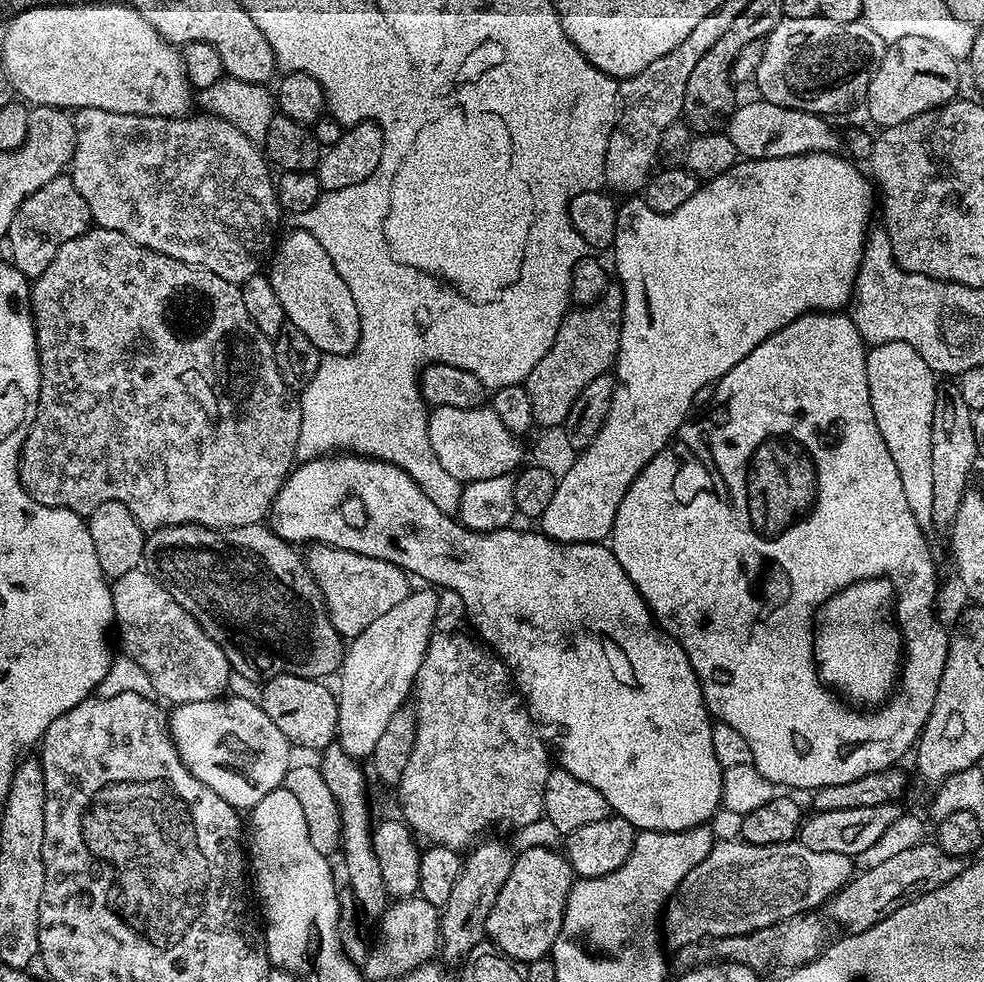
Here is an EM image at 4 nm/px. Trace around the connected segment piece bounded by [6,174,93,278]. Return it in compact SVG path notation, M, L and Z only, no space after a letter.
M71 175L56 176L38 190L34 190L18 206L6 237L6 243L12 247L11 263L15 264L24 276L40 276L46 266L50 266L54 254L58 254L62 245L70 242L70 238L78 238L91 227L93 223L90 206L86 206L86 198L78 194Z

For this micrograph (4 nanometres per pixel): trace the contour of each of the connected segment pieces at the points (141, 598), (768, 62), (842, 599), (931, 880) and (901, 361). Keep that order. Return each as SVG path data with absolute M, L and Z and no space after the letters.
M137 570L115 577L111 581L112 615L115 631L120 631L123 655L133 659L149 675L157 697L169 700L169 705L206 702L223 697L229 691L229 680L234 668L228 665L223 643L215 644L213 637L204 631L194 617L172 597L151 571Z
M819 15L814 18L790 18L785 16L774 26L774 30L764 39L762 62L754 81L763 99L774 102L774 106L786 106L794 110L812 112L815 116L832 118L835 112L844 112L855 100L863 101L868 95L868 87L882 62L886 42L870 30L863 19L854 22L834 22Z
M883 578L860 580L828 600L818 620L820 629L814 632L816 667L825 685L831 686L837 693L845 692L840 694L849 701L857 700L852 702L860 706L885 703L902 667L902 644L893 616L892 583Z
M925 842L891 856L879 866L865 868L859 874L853 875L846 887L832 897L826 911L836 923L844 927L845 933L865 932L870 930L870 926L894 914L894 910L946 886L955 876L961 876L965 867L965 857L951 856L946 854L946 850L942 850L939 844Z
M895 340L889 344L877 344L867 349L866 378L870 386L870 406L874 406L874 422L878 422L878 430L882 430L882 438L886 442L886 450L890 450L890 458L894 458L894 466L898 466L898 474L902 478L902 491L906 494L906 503L910 505L910 514L914 514L914 522L925 534L933 531L931 515L933 513L933 479L934 450L932 449L932 427L934 426L934 406L936 405L937 373L914 350L914 346L906 346Z

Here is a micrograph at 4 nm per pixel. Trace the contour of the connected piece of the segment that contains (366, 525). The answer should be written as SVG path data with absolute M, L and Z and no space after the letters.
M329 454L329 455L327 455L327 456L321 456L321 457L319 457L319 458L317 458L317 459L314 459L314 460L306 460L306 461L303 461L303 463L301 463L301 464L300 464L300 465L299 465L299 466L296 466L296 467L293 467L293 469L292 469L292 471L291 471L291 472L289 472L289 474L288 474L288 481L287 481L287 482L286 482L286 483L284 483L284 484L283 484L283 485L282 485L282 486L281 486L281 487L280 487L280 492L279 492L279 494L278 494L278 495L277 495L277 496L276 496L276 501L275 501L275 502L274 502L274 503L272 503L272 511L271 511L271 513L270 513L270 524L271 524L271 527L272 527L272 528L273 528L273 529L274 529L274 531L275 531L275 533L276 533L276 535L278 535L278 536L280 536L280 537L281 537L281 538L282 538L282 539L284 539L284 540L287 540L287 541L288 541L288 543L289 543L289 544L291 544L291 545L293 545L293 546L301 546L301 545L300 545L300 544L304 544L304 545L303 545L303 546L308 546L308 545L311 545L311 544L312 544L312 543L313 543L313 542L315 542L315 543L318 543L318 544L328 544L328 545L329 545L329 546L331 546L331 547L332 547L332 548L341 548L341 549L342 549L342 550L350 550L350 551L351 551L351 552L356 552L356 553L357 553L357 554L359 554L359 556L369 556L369 557L370 557L370 558L379 558L379 560L385 560L385 561L386 561L386 562L390 562L390 563L391 563L391 564L396 564L396 565L398 565L398 567L399 567L399 568L403 568L403 569L404 569L404 571L405 571L405 572L407 572L407 573L409 573L409 574L411 574L411 575L412 575L412 576L413 576L413 577L415 577L415 579L416 579L416 576L417 576L417 578L418 578L418 579L420 579L420 582L423 582L423 583L424 583L424 584L425 584L425 585L428 585L428 586L435 586L435 587L436 587L436 588L437 588L437 589L440 589L440 590L443 590L443 589L445 589L445 588L449 588L449 589L450 589L450 590L454 590L454 594L462 594L462 602L466 602L466 610L467 610L467 611L468 611L468 618L469 618L469 621L470 621L470 624L471 624L471 627L473 627L473 626L474 626L474 627L476 627L476 628L477 628L477 630L478 630L478 631L480 631L480 633L478 633L478 636L479 636L479 639L480 639L480 640L481 640L481 641L483 641L483 643L485 643L485 644L487 644L487 645L488 645L488 647L489 647L489 648L491 648L491 649L493 649L493 650L494 650L494 651L495 651L495 653L496 653L496 655L497 655L497 656L499 656L499 657L500 657L500 659L501 659L501 660L503 660L503 661L504 661L504 665L506 665L506 667L507 667L507 668L508 668L508 670L509 670L509 672L511 672L511 673L512 673L512 678L513 678L513 681L514 681L514 683L515 683L515 685L516 685L516 687L517 687L517 689L518 689L518 691L519 691L519 693L520 693L520 695L521 695L521 696L523 696L523 698L524 698L524 703L525 703L525 705L526 705L526 707L527 707L527 709L528 709L528 711L529 711L529 712L531 712L531 713L532 713L532 715L533 715L533 717L535 717L535 719L536 719L536 720L537 720L537 721L539 721L539 723L540 723L540 724L541 724L541 725L543 725L543 724L542 724L542 723L544 723L544 724L545 724L545 726L546 726L546 727L548 727L548 728L553 728L553 730L554 730L554 731L556 731L556 733L554 733L554 734L553 734L553 736L552 736L552 740L553 740L553 741L552 741L552 740L551 740L551 743L552 743L552 744L553 744L553 745L554 745L554 748L555 748L555 744L554 744L554 743L556 743L556 748L557 748L557 750L558 750L558 751L560 751L560 760L558 760L558 764L559 764L559 767L562 767L562 768L564 768L564 769L565 769L565 770L566 770L566 771L567 771L567 772L569 772L569 773L570 773L570 774L574 774L574 778L582 778L582 782L590 782L590 786L594 786L594 790L598 790L598 794L602 794L602 798L606 798L606 802L607 802L607 803L608 803L608 806L609 806L609 809L611 809L611 811L612 811L612 812L613 812L613 813L615 813L615 815L617 815L617 816L621 816L621 817L622 817L622 818L626 818L626 822L630 822L630 823L631 823L631 824L632 824L632 826L633 826L633 828L635 828L635 829L637 829L637 830L643 830L643 831L645 831L645 832L681 832L681 831L682 831L682 830L686 830L686 829L687 829L687 828L699 828L699 827L701 827L701 826L704 826L704 825L707 825L707 824L708 824L708 823L709 823L709 821L708 821L708 819L710 819L710 818L711 818L711 816L712 816L712 815L714 815L714 814L715 814L715 812L716 812L716 808L717 808L717 812L718 812L718 809L719 809L719 808L720 808L720 807L721 807L721 803L720 803L720 799L721 799L721 798L722 798L722 774L723 774L723 773L724 773L724 769L723 769L723 768L721 768L721 766L720 766L720 763L719 763L719 762L718 762L718 758L717 758L717 757L716 757L716 755L715 755L715 754L714 754L714 738L713 738L713 737L712 737L712 726L713 726L713 723L714 723L714 720L713 720L713 717L712 717L712 716L711 716L711 715L710 715L710 713L709 713L709 710L708 710L708 707L707 707L707 706L706 706L706 705L704 705L704 695L703 695L703 694L702 694L702 690L701 690L701 689L700 689L700 683L699 683L699 682L698 682L698 678L697 678L697 677L696 677L696 675L695 675L695 674L694 674L694 670L693 670L693 669L692 669L692 667L691 667L691 666L690 666L690 662L689 662L689 661L688 661L688 659L687 659L687 658L686 658L686 654L685 654L685 653L684 653L684 651L683 651L683 650L682 650L682 646L681 646L681 645L680 645L680 643L678 643L678 641L676 641L676 640L673 640L673 639L672 639L672 637L671 637L671 636L669 636L669 635L668 635L668 633L667 633L667 632L665 632L665 631L664 631L664 629L663 629L663 628L661 628L661 627L660 627L660 625L659 625L659 624L657 624L657 623L656 623L656 621L655 621L655 619L654 619L654 617L653 617L653 615L652 615L652 611L651 611L651 610L649 610L649 608L648 608L648 604L647 604L647 602L646 602L646 601L644 601L644 600L643 600L643 599L642 599L642 598L641 598L641 597L640 597L640 595L639 595L639 594L638 594L638 590L637 590L637 589L636 589L636 587L635 587L635 586L634 586L634 582L630 582L630 578L629 578L629 577L628 577L628 575L627 575L627 574L626 574L626 570L622 570L622 566L621 566L621 565L620 565L620 563L619 563L619 562L618 562L618 558L617 558L617 557L616 557L616 555L614 555L614 553L613 553L613 552L612 552L612 550L611 550L611 547L609 547L609 545L608 545L608 544L607 544L607 543L604 543L604 542L597 542L597 543L595 543L595 544L563 544L563 542L561 542L561 540L551 540L551 539L550 539L550 538L549 538L549 536L545 536L545 535L544 535L544 533L543 533L543 531L540 531L540 530L535 530L535 531L536 531L536 532L523 532L523 530L522 530L522 529L520 529L520 528L516 528L516 527L517 527L517 526L509 526L509 527L507 527L507 528L499 528L499 529L498 529L498 530L494 530L494 531L493 531L493 532L471 532L471 531L470 531L470 530L469 530L469 529L468 529L468 528L466 528L466 527L464 527L464 525L463 525L463 524L461 524L461 523L460 523L460 521L459 521L459 519L456 519L456 518L453 518L453 517L452 517L452 516L451 516L451 515L449 515L449 513L447 513L447 512L443 512L443 511L442 511L442 510L438 510L438 506L434 506L434 502L430 502L430 498L426 498L426 494L425 494L425 493L424 493L424 492L423 492L423 490L421 490L421 489L420 489L420 488L419 488L419 486L417 486L417 484L416 484L416 483L415 483L415 482L413 482L413 481L412 481L412 479L411 479L411 478L410 478L410 477L408 477L408 475L407 475L407 474L405 474L405 472L404 472L404 471L402 471L402 470L401 470L401 469L400 469L400 468L399 468L399 467L398 467L398 466L394 466L394 465L393 465L393 464L388 464L388 463L387 463L387 462L385 462L385 461L384 461L384 460L374 460L374 459L371 459L371 458L369 458L369 457L366 457L366 456L357 456L357 455L355 455L355 454Z

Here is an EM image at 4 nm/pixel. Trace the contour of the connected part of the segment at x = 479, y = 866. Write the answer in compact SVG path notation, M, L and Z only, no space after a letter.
M487 840L477 843L463 857L460 876L454 882L454 890L450 892L450 898L443 904L442 911L439 913L442 956L444 952L448 960L463 961L473 949L483 945L480 943L485 943L486 918L490 918L490 910L502 886L512 873L513 849L500 840Z

